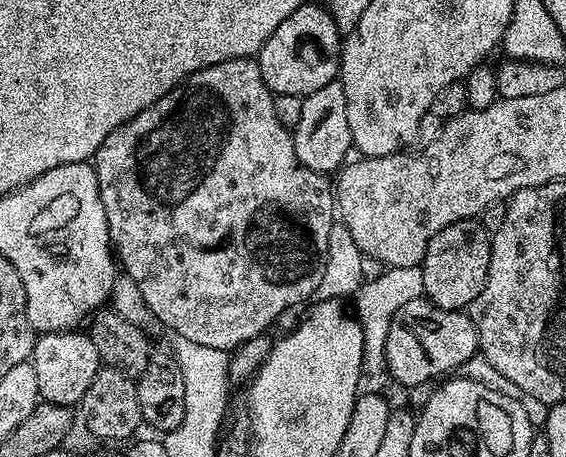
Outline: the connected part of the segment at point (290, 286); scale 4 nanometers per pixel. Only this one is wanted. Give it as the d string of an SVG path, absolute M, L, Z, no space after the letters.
M248 56L231 58L186 76L159 102L147 106L135 118L121 124L99 146L95 157L99 194L103 198L103 210L107 214L109 242L113 245L116 259L124 275L139 286L143 302L155 314L155 318L174 336L200 342L202 346L215 346L215 350L228 353L251 338L268 333L269 327L288 308L301 304L305 299L316 297L319 282L323 282L323 270L327 266L327 242L331 226L335 223L335 192L322 173L311 170L299 162L293 145L293 133L275 118L274 95L259 74L256 59Z

